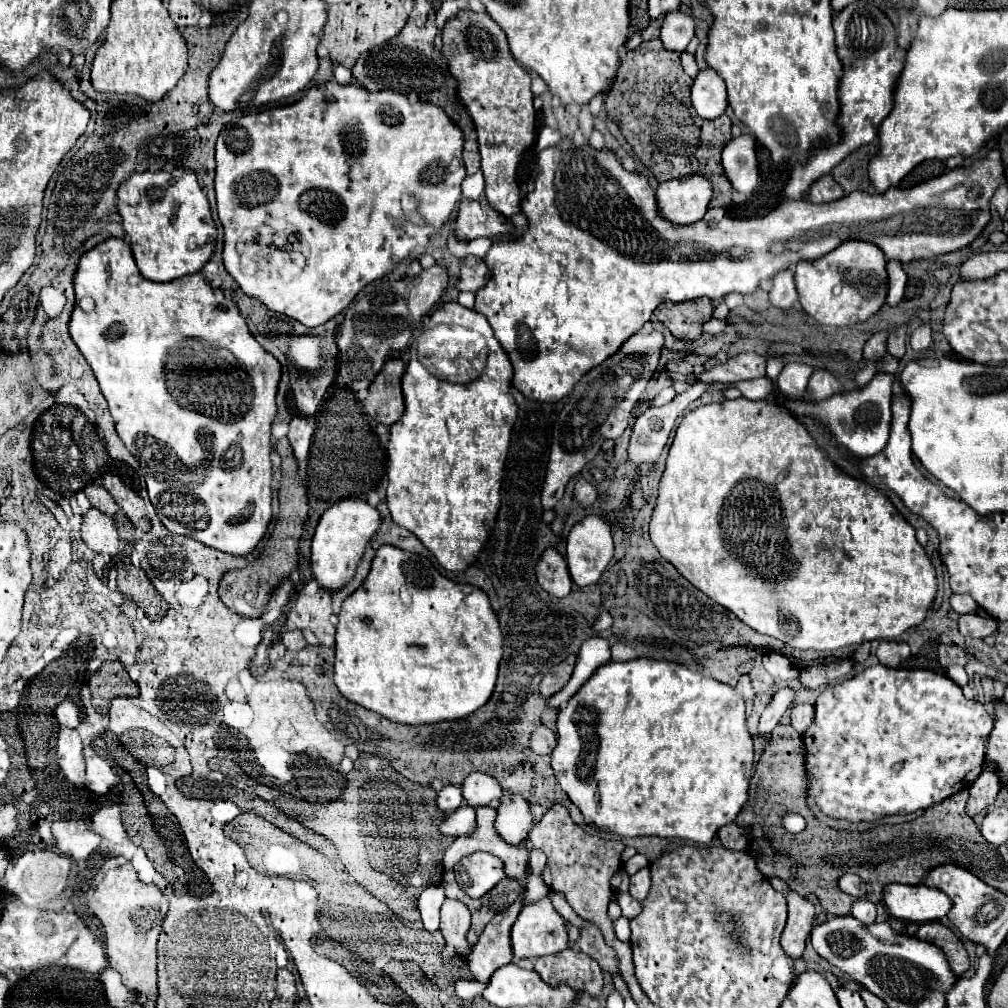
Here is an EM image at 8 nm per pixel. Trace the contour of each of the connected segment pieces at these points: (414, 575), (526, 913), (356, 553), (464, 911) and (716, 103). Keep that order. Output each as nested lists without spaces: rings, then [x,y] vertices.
[[[382,545],[374,559],[372,559],[372,569],[364,583],[342,603],[340,617],[338,617],[338,627],[336,627],[336,663],[334,663],[334,681],[340,689],[340,693],[352,701],[358,703],[378,715],[384,715],[386,719],[392,719],[396,723],[406,723],[406,725],[422,725],[422,723],[436,723],[436,721],[446,721],[446,719],[460,719],[470,715],[472,711],[480,709],[492,695],[496,677],[498,677],[498,665],[502,659],[502,633],[498,627],[498,619],[490,607],[488,595],[468,583],[456,583],[444,575],[432,565],[432,561],[424,555],[404,551],[394,545]]]
[[[550,899],[526,905],[512,925],[512,953],[516,959],[536,959],[568,947],[564,919],[552,907]]]
[[[346,499],[324,511],[312,537],[312,557],[310,557],[312,575],[318,581],[318,585],[328,591],[338,591],[344,585],[348,585],[348,581],[356,573],[360,557],[364,555],[366,543],[378,531],[378,527],[380,527],[378,511],[364,499]]]
[[[446,899],[442,905],[442,921],[440,931],[446,939],[446,949],[442,953],[444,961],[450,961],[454,955],[466,957],[466,951],[470,949],[466,941],[466,933],[470,927],[470,911],[462,901]]]
[[[706,69],[698,73],[692,85],[692,107],[706,121],[724,115],[728,107],[726,85],[716,71]]]

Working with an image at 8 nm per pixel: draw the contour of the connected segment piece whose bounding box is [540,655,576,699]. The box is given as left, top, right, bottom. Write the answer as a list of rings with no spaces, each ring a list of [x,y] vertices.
[[[568,655],[560,665],[556,665],[548,675],[544,675],[540,681],[540,695],[548,699],[554,693],[558,693],[572,677],[574,665],[576,665],[576,655]]]

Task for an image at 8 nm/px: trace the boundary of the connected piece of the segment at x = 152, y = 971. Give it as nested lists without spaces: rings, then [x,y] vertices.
[[[130,863],[120,865],[116,869],[110,869],[104,873],[104,879],[88,891],[88,911],[96,915],[104,927],[104,951],[106,959],[112,969],[116,969],[122,975],[124,985],[134,991],[136,995],[156,997],[156,943],[162,929],[162,919],[168,911],[168,899],[160,893],[156,885],[146,885],[138,879],[134,867]]]

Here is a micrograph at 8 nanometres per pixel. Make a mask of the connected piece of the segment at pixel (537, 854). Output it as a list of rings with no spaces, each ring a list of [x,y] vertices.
[[[532,849],[532,853],[530,853],[530,865],[532,865],[532,873],[534,875],[542,875],[544,871],[544,865],[546,865],[546,857],[542,855],[542,851],[538,851],[538,849]]]

